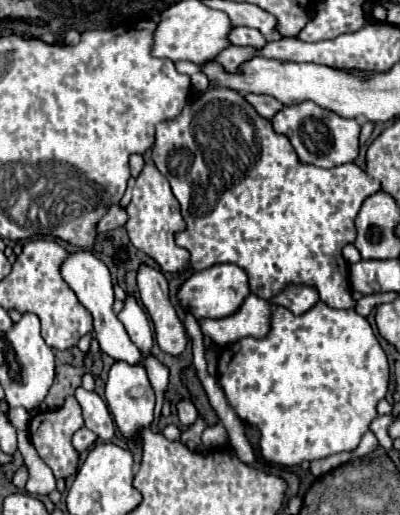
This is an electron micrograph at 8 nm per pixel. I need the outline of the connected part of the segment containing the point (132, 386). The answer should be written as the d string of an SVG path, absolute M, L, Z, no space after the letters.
M117 361L109 371L105 397L107 397L109 411L111 411L117 427L123 431L125 437L133 439L137 429L151 425L153 409L155 409L155 393L153 393L153 387L151 387L143 367L131 367L131 365L123 363L123 361Z

